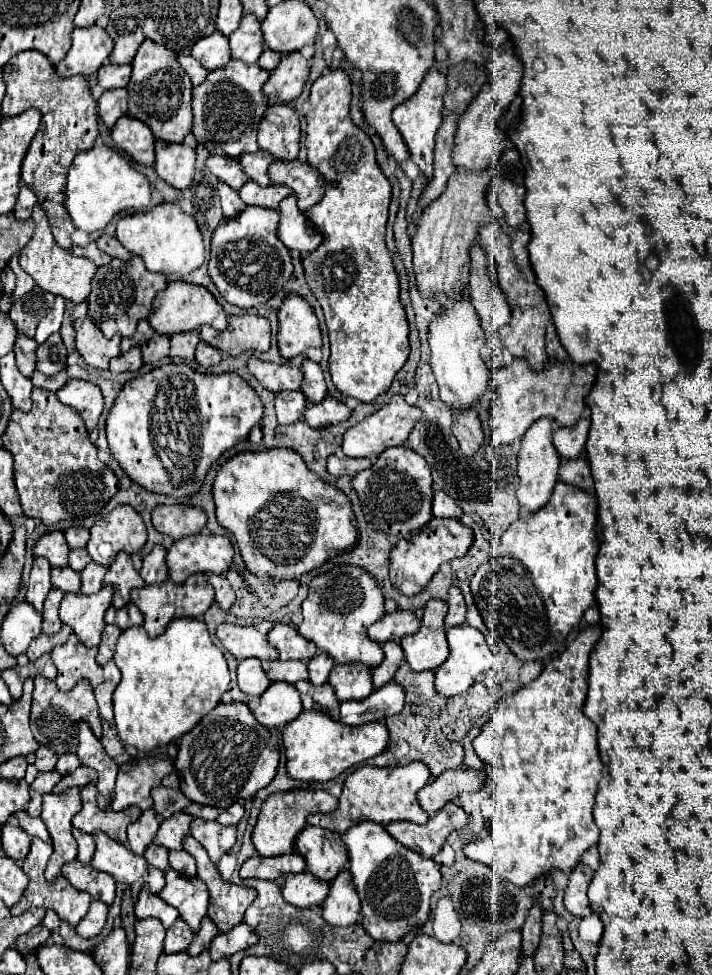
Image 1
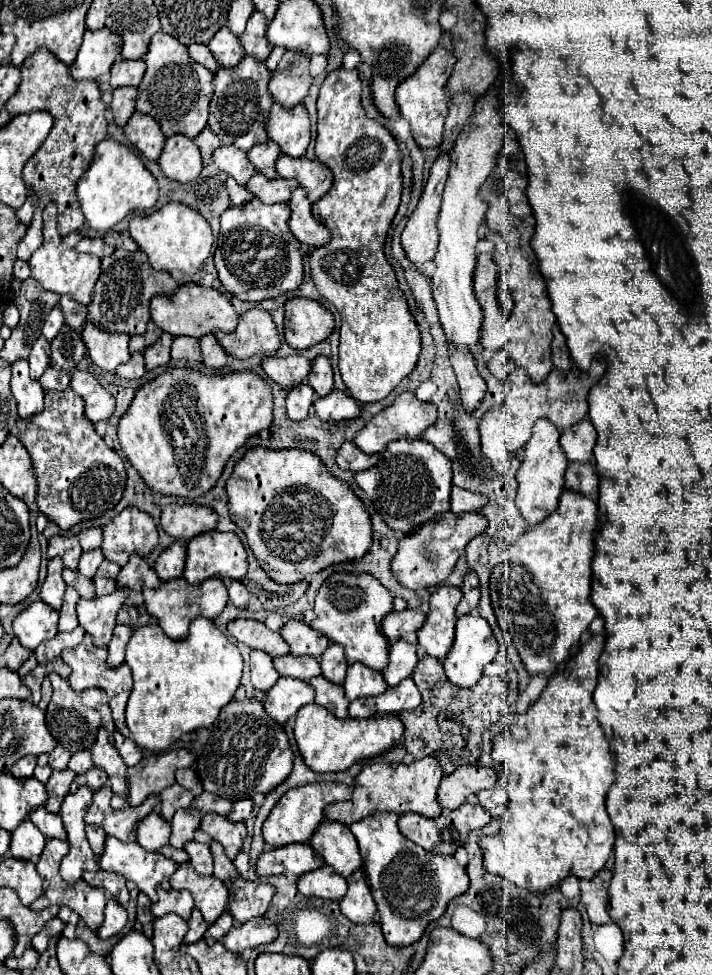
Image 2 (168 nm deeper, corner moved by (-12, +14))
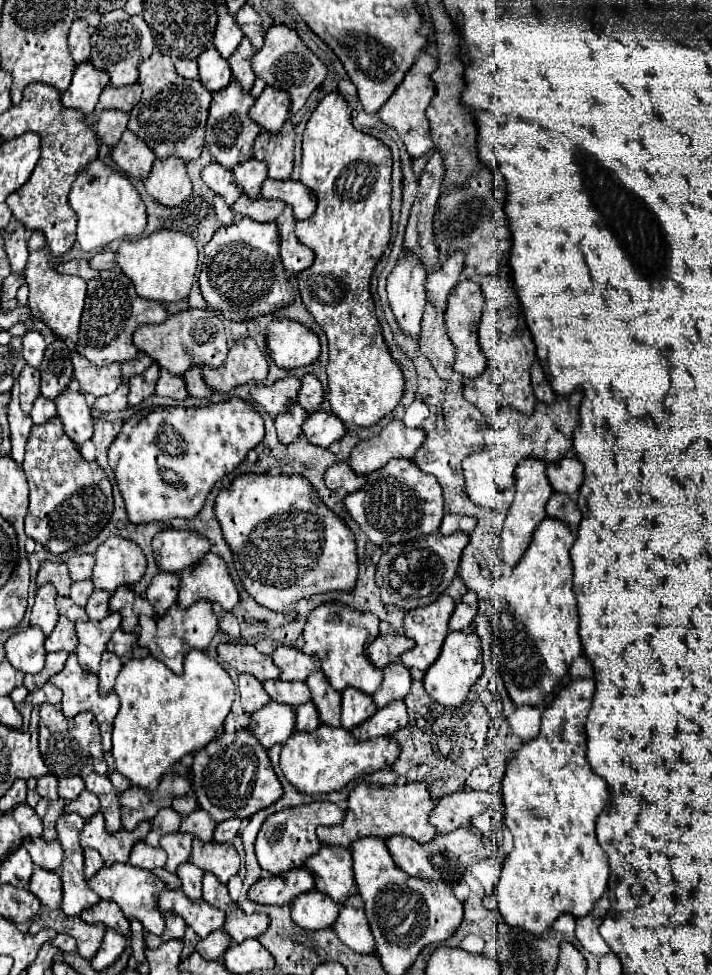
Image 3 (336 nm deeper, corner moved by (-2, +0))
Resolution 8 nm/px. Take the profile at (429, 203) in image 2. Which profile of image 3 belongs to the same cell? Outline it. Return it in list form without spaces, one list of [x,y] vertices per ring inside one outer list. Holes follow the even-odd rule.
[[[408,252],[402,254],[394,272],[388,276],[388,302],[398,320],[400,330],[418,340],[422,330],[422,312],[426,306],[424,292],[426,270],[422,264]]]

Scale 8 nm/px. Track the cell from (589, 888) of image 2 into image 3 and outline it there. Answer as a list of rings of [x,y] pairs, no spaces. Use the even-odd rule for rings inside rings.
[[[604,896],[604,898],[600,898],[600,900],[596,902],[594,910],[592,910],[588,916],[576,920],[576,938],[578,938],[578,942],[584,946],[584,950],[588,950],[588,952],[594,954],[594,956],[604,956],[604,954],[610,952],[610,948],[606,946],[604,938],[602,938],[600,932],[598,932],[598,928],[600,928],[600,924],[604,922],[608,910],[610,910],[610,902],[608,902],[608,898]]]

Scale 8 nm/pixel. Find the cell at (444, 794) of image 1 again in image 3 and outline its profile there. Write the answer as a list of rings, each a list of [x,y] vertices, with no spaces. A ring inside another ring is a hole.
[[[458,790],[438,802],[438,806],[430,814],[430,824],[438,832],[448,834],[460,826],[470,826],[470,820],[490,808],[492,802],[494,796],[488,792]]]

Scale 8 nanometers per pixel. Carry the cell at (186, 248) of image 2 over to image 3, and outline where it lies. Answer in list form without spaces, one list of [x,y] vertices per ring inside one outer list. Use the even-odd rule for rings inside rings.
[[[158,230],[148,238],[130,242],[124,240],[118,254],[116,262],[122,268],[122,272],[130,278],[134,284],[136,292],[146,298],[146,300],[158,300],[158,302],[180,302],[188,298],[192,284],[194,284],[194,274],[196,274],[196,262],[198,262],[198,248],[196,242],[180,232],[172,230]]]

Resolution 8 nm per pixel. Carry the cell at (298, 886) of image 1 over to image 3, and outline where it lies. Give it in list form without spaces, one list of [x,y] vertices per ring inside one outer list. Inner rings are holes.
[[[312,890],[310,894],[302,894],[302,898],[296,898],[290,910],[292,920],[304,930],[330,928],[338,918],[338,904],[318,890]]]

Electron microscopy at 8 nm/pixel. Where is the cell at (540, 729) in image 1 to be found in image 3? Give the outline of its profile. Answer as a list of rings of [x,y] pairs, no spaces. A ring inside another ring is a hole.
[[[580,680],[580,688],[572,686],[572,682],[567,684],[559,691],[553,704],[545,709],[541,716],[540,734],[538,738],[526,742],[514,756],[514,760],[508,764],[506,768],[506,776],[502,780],[504,786],[504,804],[506,804],[506,826],[514,836],[514,850],[508,854],[508,858],[504,860],[500,878],[498,878],[498,886],[496,886],[496,898],[498,898],[498,908],[506,920],[508,926],[516,926],[522,928],[534,936],[542,936],[560,914],[572,914],[574,918],[582,918],[586,914],[590,914],[590,910],[594,908],[594,902],[598,902],[598,898],[602,898],[602,894],[608,888],[608,878],[610,878],[610,866],[608,866],[608,858],[604,854],[604,850],[600,848],[598,840],[596,840],[596,832],[594,832],[594,822],[600,816],[600,812],[604,810],[604,806],[608,804],[608,784],[592,772],[588,760],[586,760],[586,730],[584,730],[584,722],[588,716],[588,710],[592,706],[592,696],[594,696],[594,682],[592,680]]]

